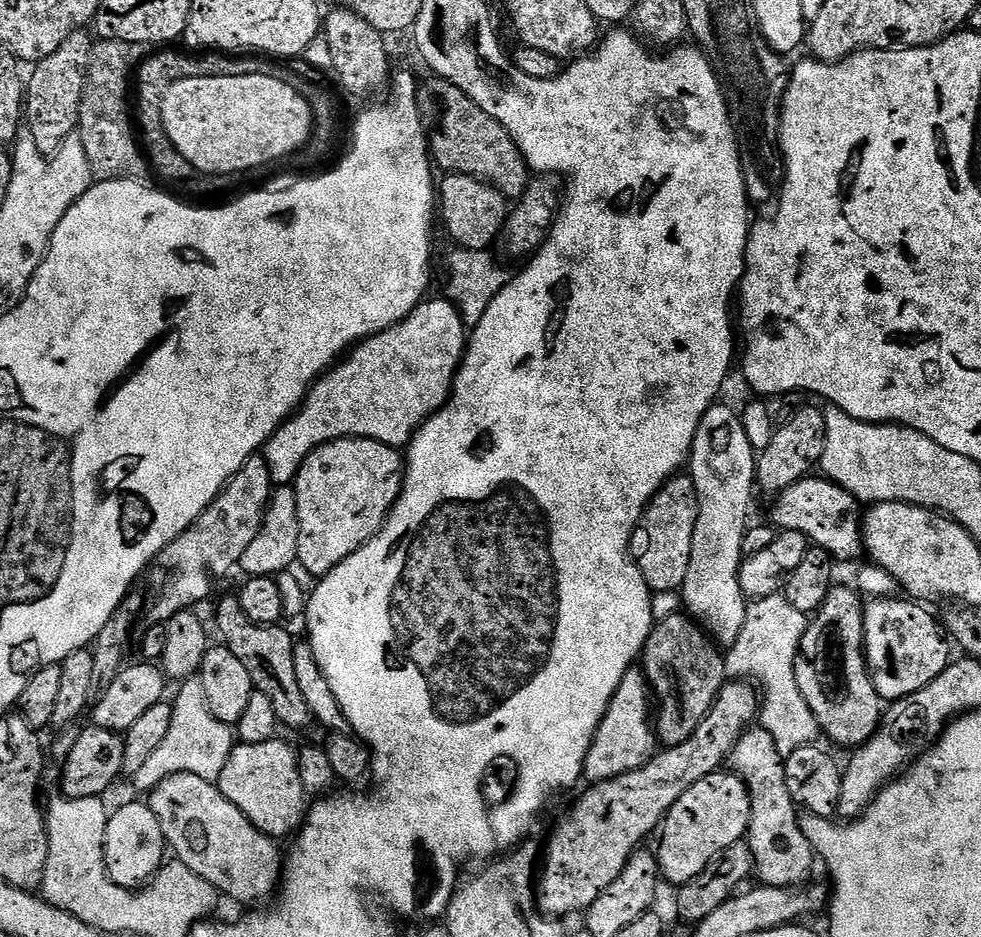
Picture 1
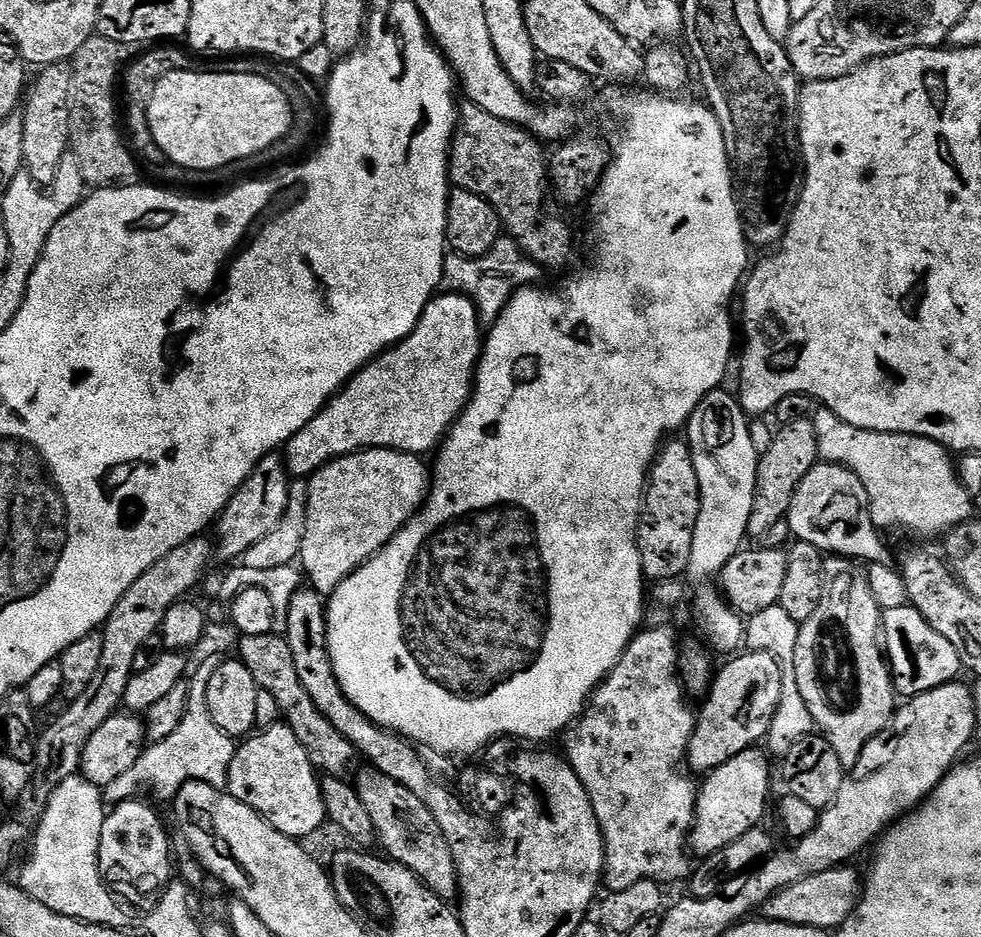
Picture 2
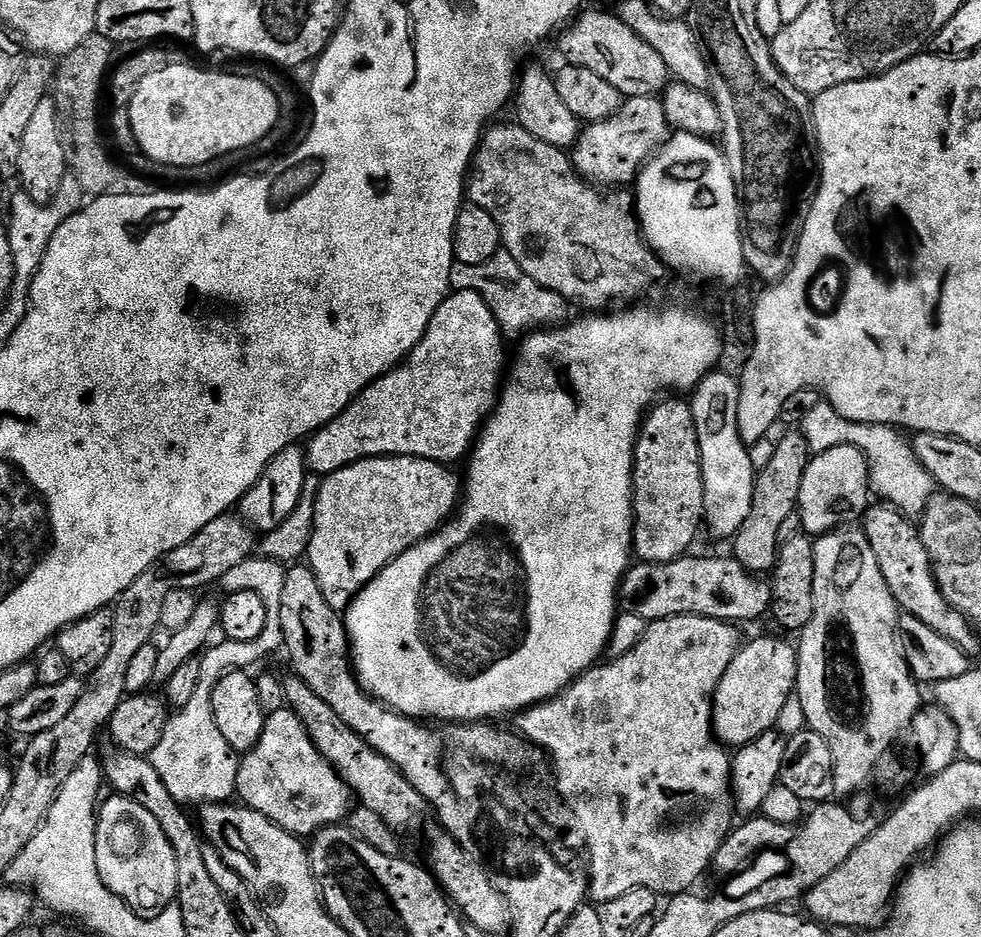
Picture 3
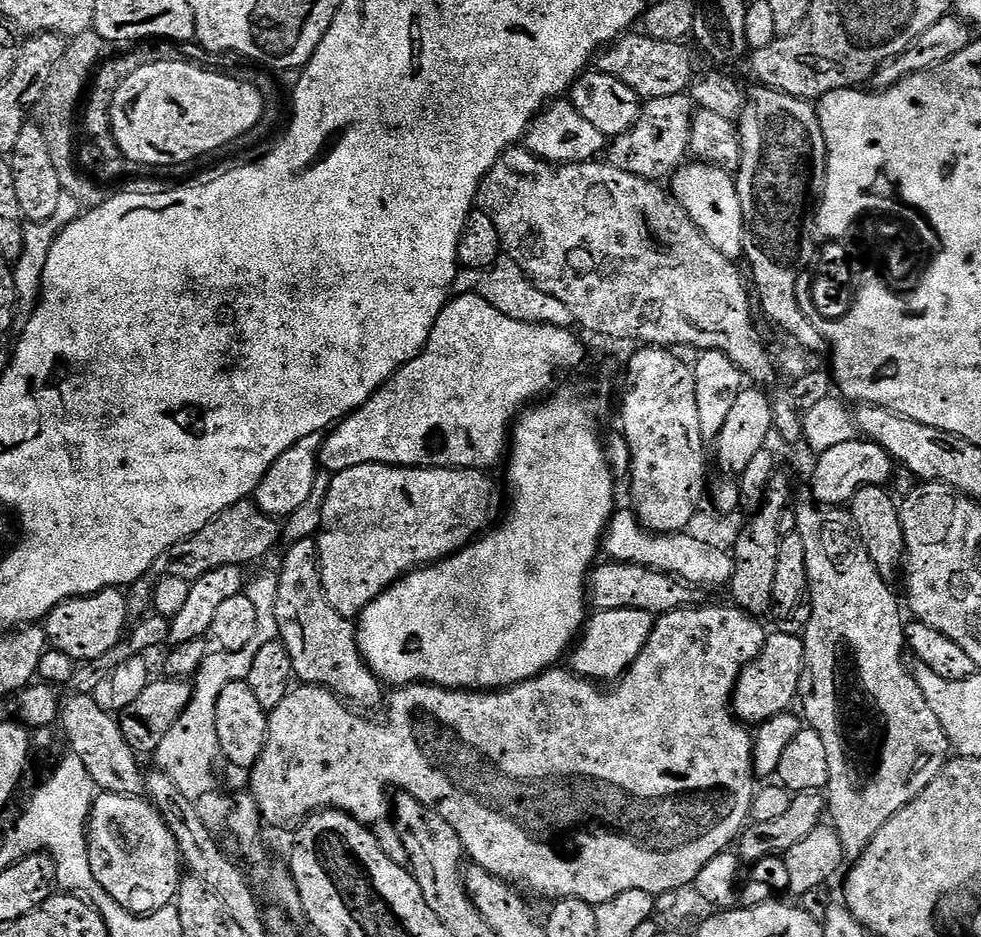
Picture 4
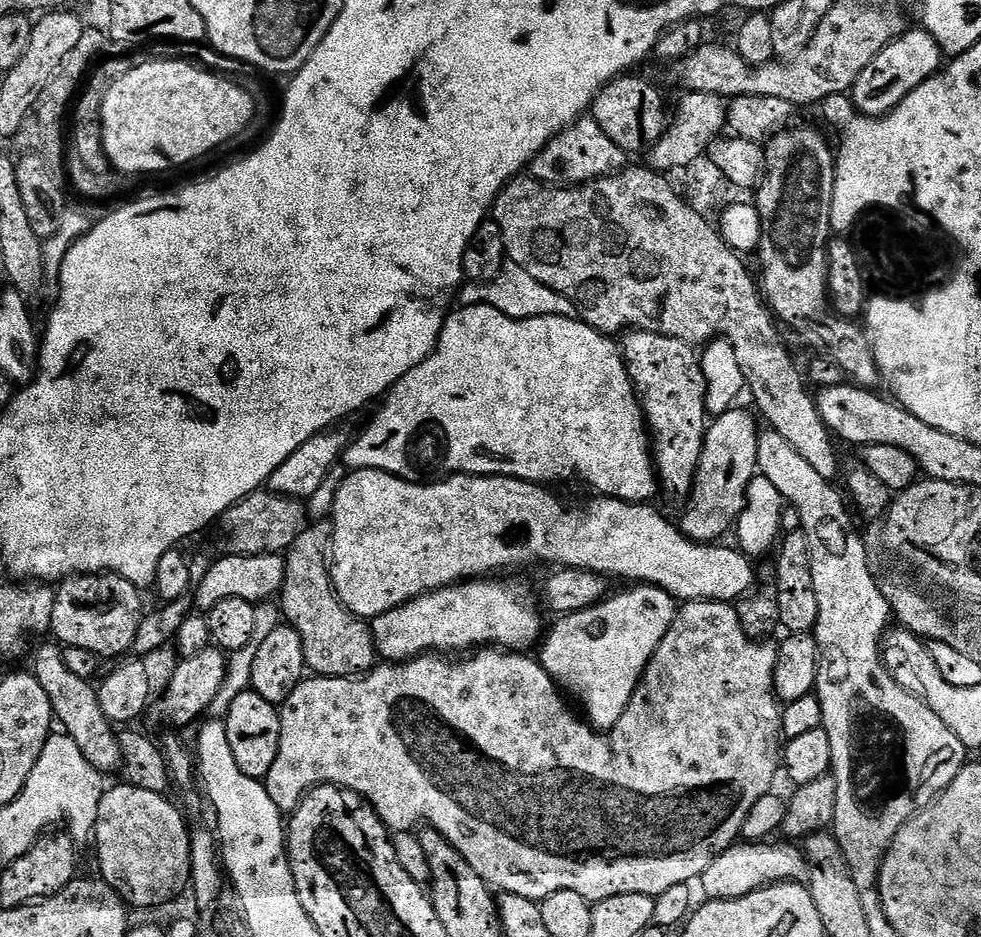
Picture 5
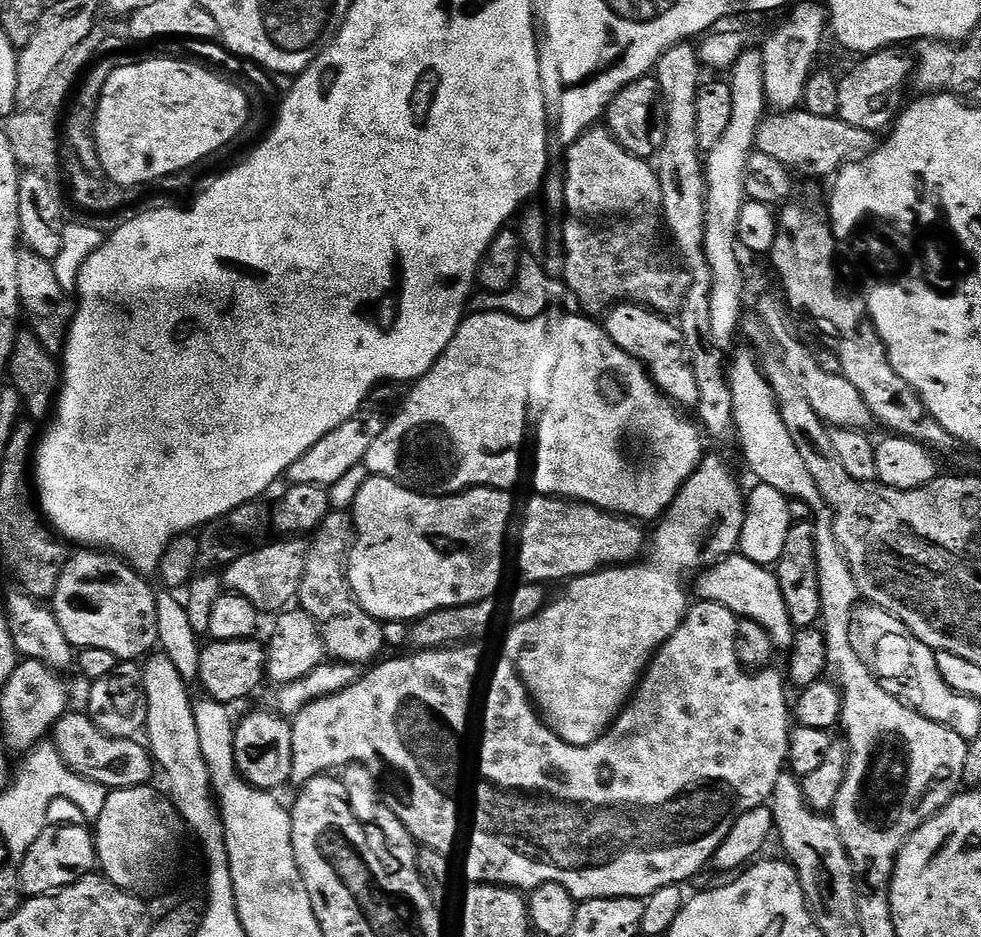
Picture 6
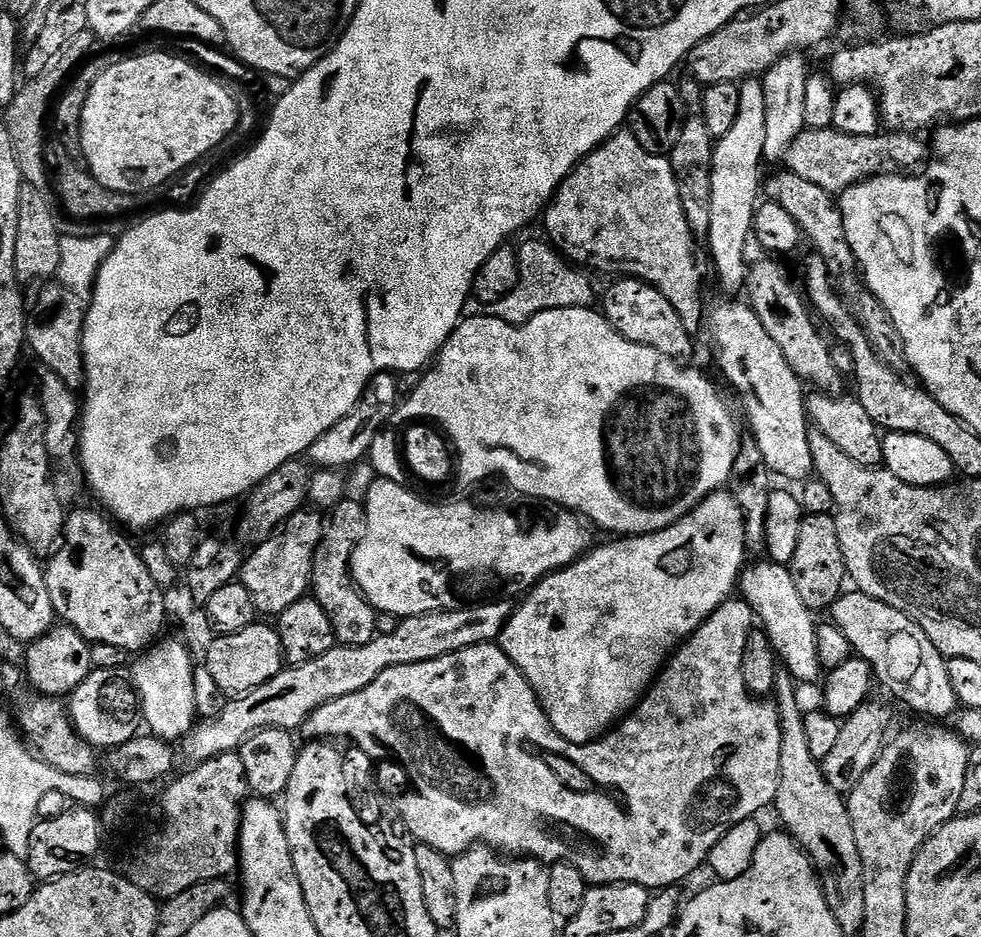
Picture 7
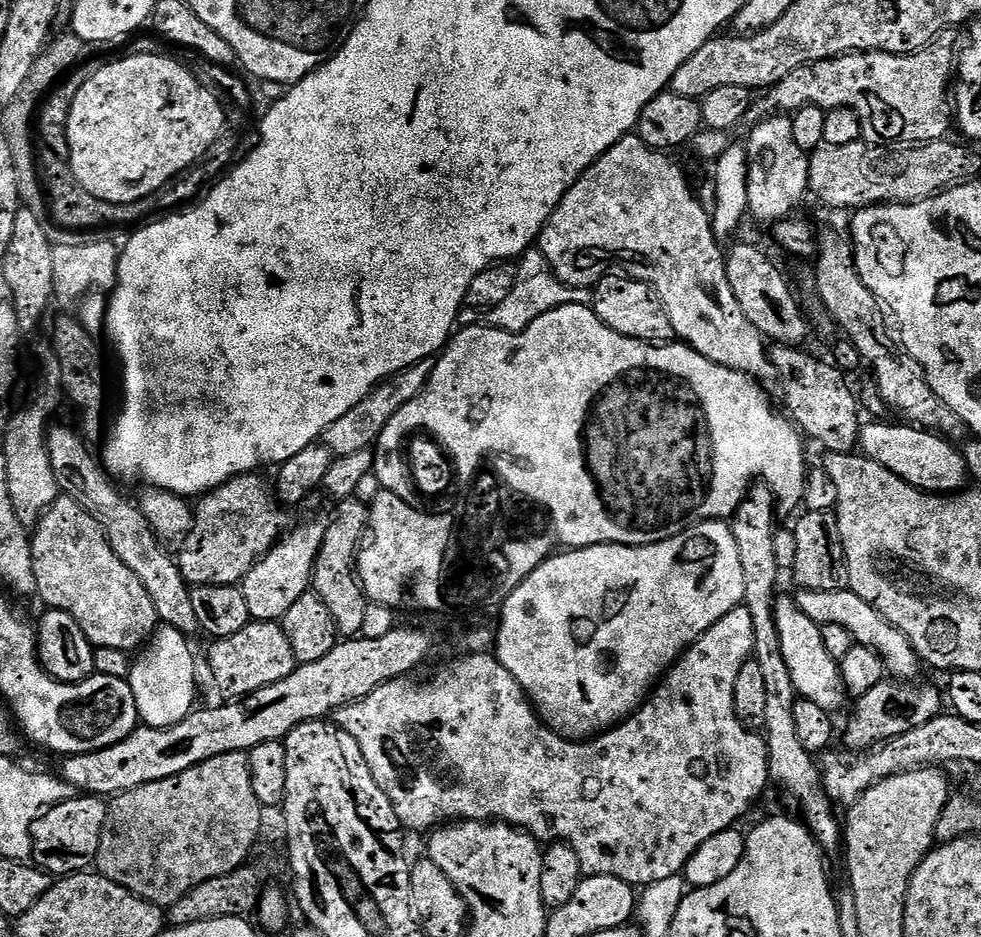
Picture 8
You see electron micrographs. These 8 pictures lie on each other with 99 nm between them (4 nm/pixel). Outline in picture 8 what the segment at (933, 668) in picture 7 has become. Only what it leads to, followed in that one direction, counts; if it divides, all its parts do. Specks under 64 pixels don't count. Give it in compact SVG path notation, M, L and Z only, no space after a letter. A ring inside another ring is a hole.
M805 588L797 593L794 596L795 602L802 610L802 614L806 614L806 618L810 618L821 626L833 624L845 627L857 645L868 647L880 656L884 663L885 673L889 677L901 682L912 682L919 677L916 675L919 674L920 668L922 669L922 661L920 655L914 650L910 638L906 638L902 630L886 622L886 618L882 618L882 614L878 614L878 610L870 606L870 602L862 602L862 598L858 598L858 594L850 590L835 592L834 590Z

